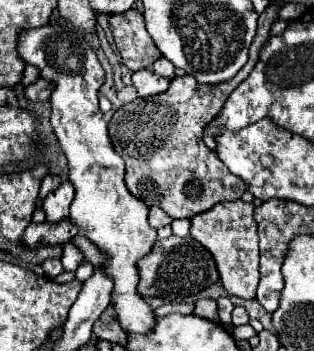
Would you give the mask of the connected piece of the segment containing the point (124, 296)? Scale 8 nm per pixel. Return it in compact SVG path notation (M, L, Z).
M59 19L55 25L23 33L19 37L19 53L29 65L41 69L43 79L57 85L51 95L51 125L63 153L67 155L69 179L75 187L69 221L75 223L103 255L107 255L101 269L113 279L111 307L115 309L121 329L127 335L149 335L155 329L157 319L151 305L137 293L137 261L151 253L157 231L147 223L149 209L139 199L129 195L123 181L125 163L113 151L107 135L107 119L97 103L97 91L105 79L103 67L99 65L87 39L69 27L69 23Z

